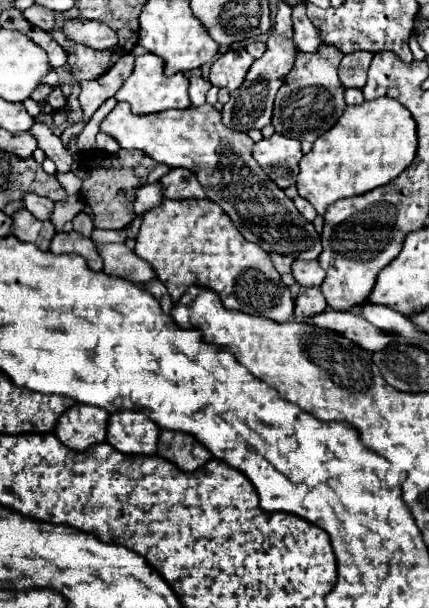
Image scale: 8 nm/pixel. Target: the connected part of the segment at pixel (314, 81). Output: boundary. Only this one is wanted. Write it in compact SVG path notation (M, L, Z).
M323 44L319 52L315 54L303 54L299 52L293 70L287 74L287 80L283 82L281 90L275 98L275 110L273 110L273 126L275 132L295 138L295 140L307 140L313 142L321 134L325 134L343 114L345 110L345 86L341 84L337 76L337 68L343 60L343 52L339 48Z

